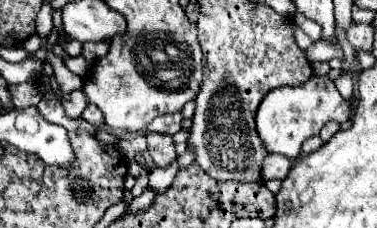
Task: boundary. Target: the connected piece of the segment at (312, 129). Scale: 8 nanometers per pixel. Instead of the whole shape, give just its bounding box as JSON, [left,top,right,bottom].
[256,76,354,158]

